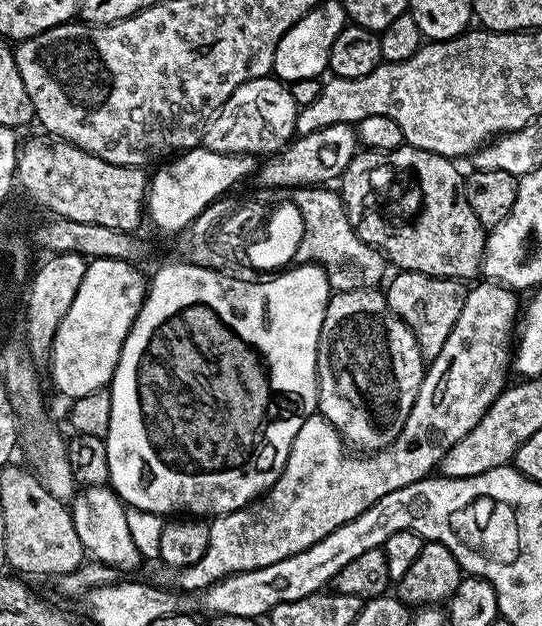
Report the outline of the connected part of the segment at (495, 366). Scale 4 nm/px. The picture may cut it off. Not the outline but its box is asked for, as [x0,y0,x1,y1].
[173,280,520,591]

